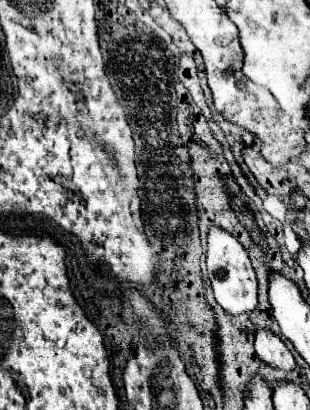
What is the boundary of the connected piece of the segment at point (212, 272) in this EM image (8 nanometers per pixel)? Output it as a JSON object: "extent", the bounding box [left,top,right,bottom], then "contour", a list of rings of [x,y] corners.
{"extent":[207,227,257,315],"contour":[[[219,227],[209,229],[209,241],[207,241],[207,271],[211,279],[211,287],[215,293],[217,303],[229,313],[229,315],[241,315],[255,311],[257,307],[257,279],[255,269],[251,267],[249,255],[243,249],[243,245],[229,235],[227,231]]]}

